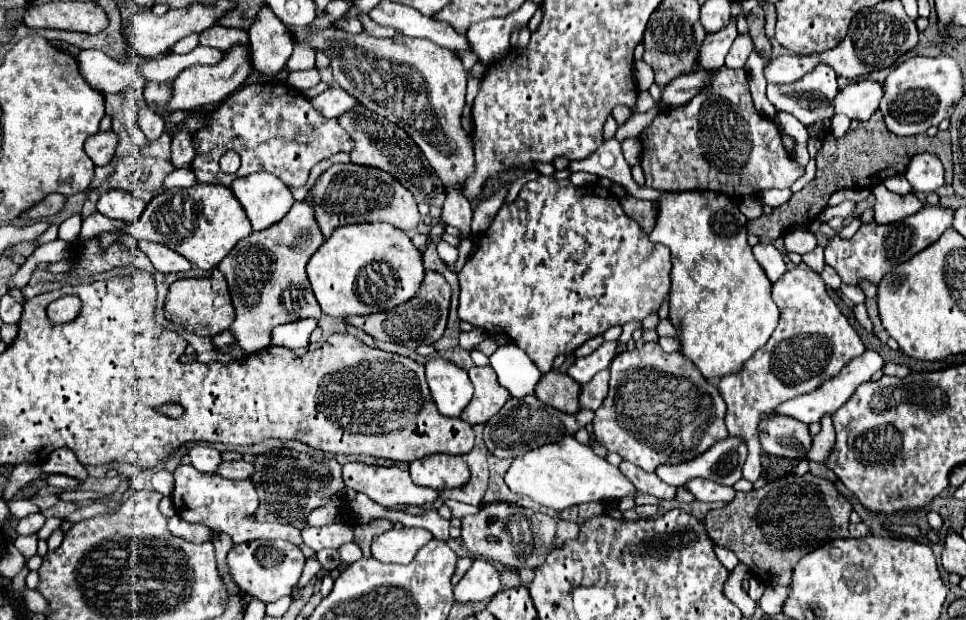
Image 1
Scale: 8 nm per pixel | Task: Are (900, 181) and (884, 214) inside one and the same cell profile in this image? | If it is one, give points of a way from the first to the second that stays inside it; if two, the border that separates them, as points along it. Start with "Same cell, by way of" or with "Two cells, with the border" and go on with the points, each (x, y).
Two cells, with the border (883, 183), (891, 192), (894, 192), (895, 194), (905, 195), (913, 192)

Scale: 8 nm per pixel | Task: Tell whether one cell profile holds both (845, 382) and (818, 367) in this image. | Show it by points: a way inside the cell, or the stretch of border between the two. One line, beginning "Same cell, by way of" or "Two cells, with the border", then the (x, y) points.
Two cells, with the border (793, 398), (808, 394), (822, 386), (825, 382), (831, 381), (831, 378), (840, 374), (841, 370), (851, 360), (861, 356), (866, 349)

